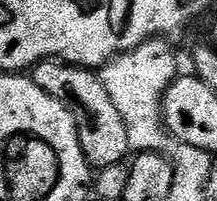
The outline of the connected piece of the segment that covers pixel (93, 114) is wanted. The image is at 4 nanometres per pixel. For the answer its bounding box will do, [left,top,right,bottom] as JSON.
[33,60,129,167]

